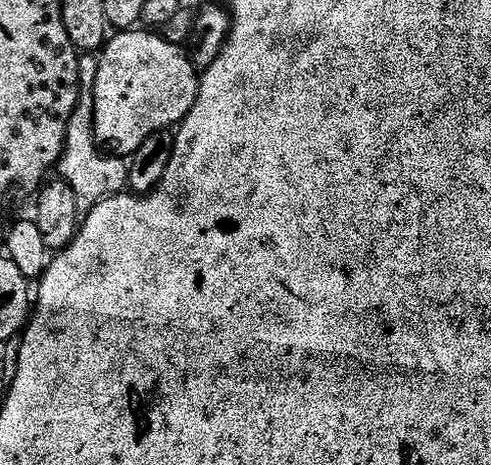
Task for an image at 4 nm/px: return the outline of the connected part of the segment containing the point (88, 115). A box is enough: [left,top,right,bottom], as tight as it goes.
[58,53,128,216]

